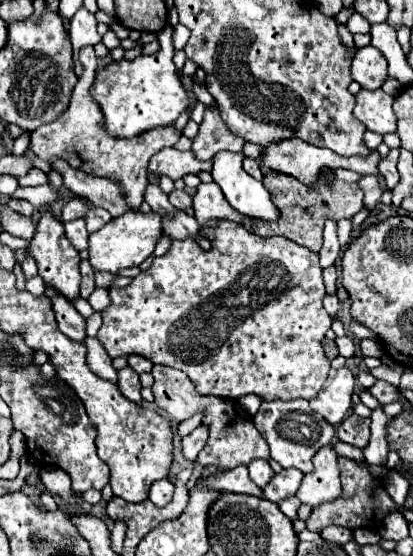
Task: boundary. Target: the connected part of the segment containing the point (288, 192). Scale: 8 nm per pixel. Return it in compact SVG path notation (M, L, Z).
M328 167L320 169L316 183L310 185L310 187L300 183L296 177L288 177L284 173L276 173L276 171L264 173L262 183L272 193L272 201L274 201L280 215L278 215L276 221L252 219L252 233L262 235L262 237L282 235L282 237L292 239L294 243L300 243L300 245L304 245L312 251L320 251L320 247L322 247L322 229L324 229L324 223L328 219L334 219L334 221L346 219L346 217L356 215L364 207L360 187L356 183L340 181L336 177L336 173Z

